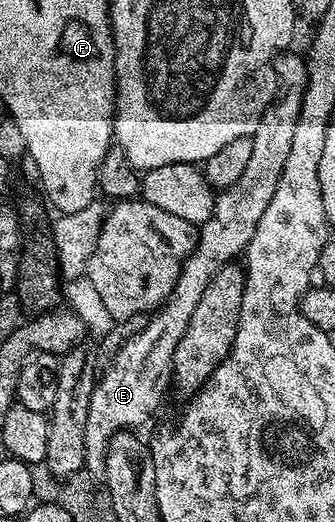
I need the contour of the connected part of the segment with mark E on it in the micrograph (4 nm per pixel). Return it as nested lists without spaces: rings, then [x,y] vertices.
[[[302,55],[288,56],[282,57],[275,63],[276,98],[267,106],[251,136],[253,155],[249,159],[249,165],[246,166],[241,180],[237,180],[237,184],[233,184],[227,190],[218,191],[213,212],[209,216],[209,220],[205,220],[202,226],[198,227],[195,251],[184,262],[173,292],[167,297],[167,301],[146,319],[146,325],[143,329],[136,332],[121,346],[115,358],[110,360],[107,366],[108,370],[104,372],[103,378],[101,374],[95,383],[92,398],[89,400],[85,425],[84,460],[86,469],[92,475],[102,475],[106,466],[106,452],[115,434],[138,428],[137,426],[141,425],[146,418],[151,418],[158,412],[159,405],[162,404],[163,397],[167,394],[167,385],[170,387],[173,382],[171,361],[177,352],[177,344],[181,344],[181,336],[185,336],[185,328],[189,328],[189,320],[193,320],[193,308],[197,308],[197,300],[201,300],[201,292],[205,292],[209,280],[222,266],[232,265],[238,259],[235,257],[238,254],[240,257],[246,251],[249,240],[253,240],[253,232],[257,232],[257,223],[261,221],[261,215],[264,214],[266,206],[269,205],[269,200],[273,200],[273,192],[277,192],[281,172],[285,168],[290,147],[293,145],[294,129],[300,116],[301,101],[304,100],[305,88],[308,86],[308,70],[304,57]]]

